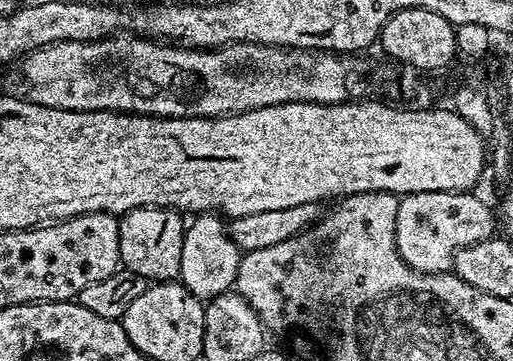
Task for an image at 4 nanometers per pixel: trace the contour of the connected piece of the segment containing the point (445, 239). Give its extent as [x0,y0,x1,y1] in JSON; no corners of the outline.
[396,191,496,275]

